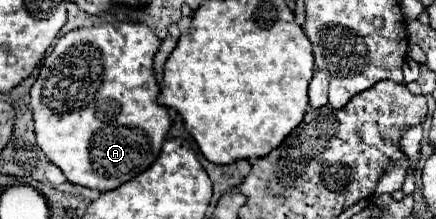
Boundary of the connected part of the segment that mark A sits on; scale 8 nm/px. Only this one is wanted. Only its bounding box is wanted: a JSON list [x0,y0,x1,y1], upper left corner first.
[31,22,171,192]

